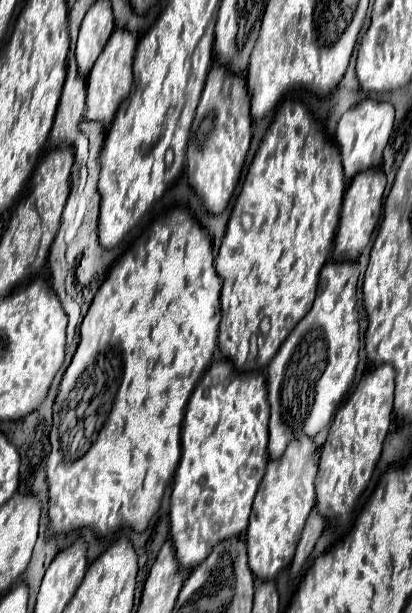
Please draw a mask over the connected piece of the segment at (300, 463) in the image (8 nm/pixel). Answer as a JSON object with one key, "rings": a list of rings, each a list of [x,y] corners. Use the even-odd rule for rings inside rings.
{"rings":[[[295,439],[289,443],[285,455],[279,459],[279,465],[277,461],[269,461],[265,477],[259,485],[259,493],[253,503],[247,529],[249,567],[257,579],[275,579],[275,575],[291,563],[305,519],[315,505],[315,475],[315,445],[309,441],[301,443]]]}

